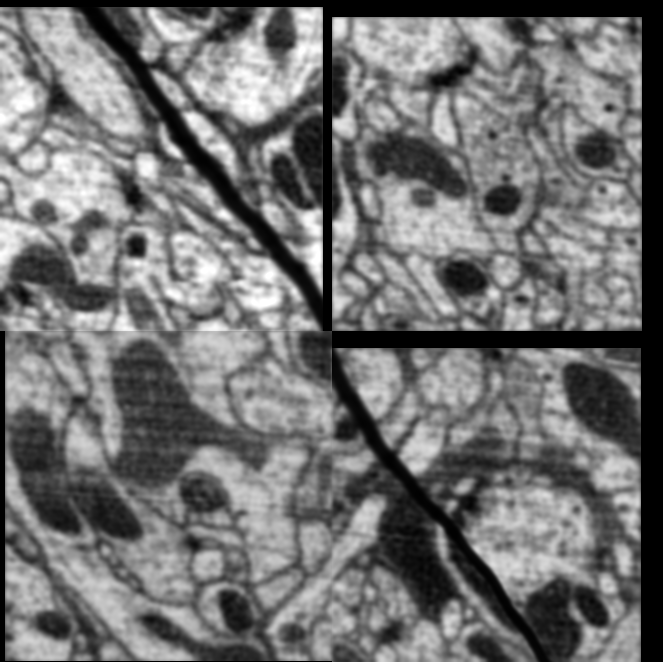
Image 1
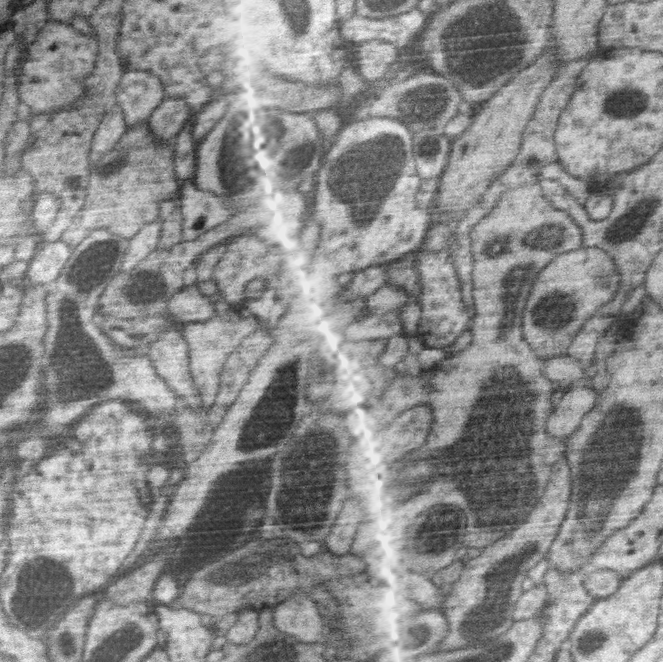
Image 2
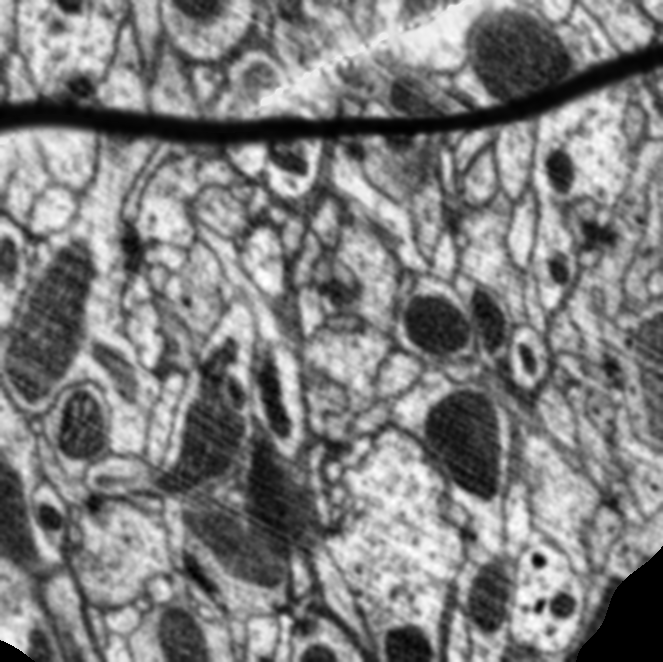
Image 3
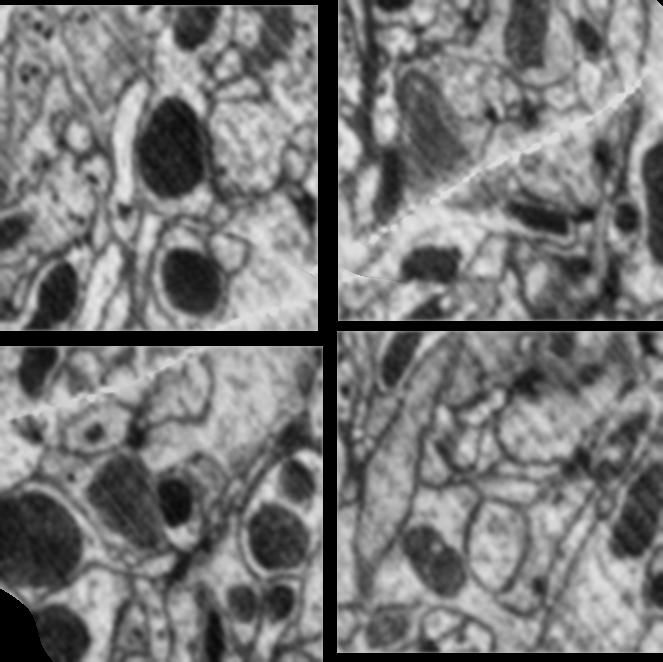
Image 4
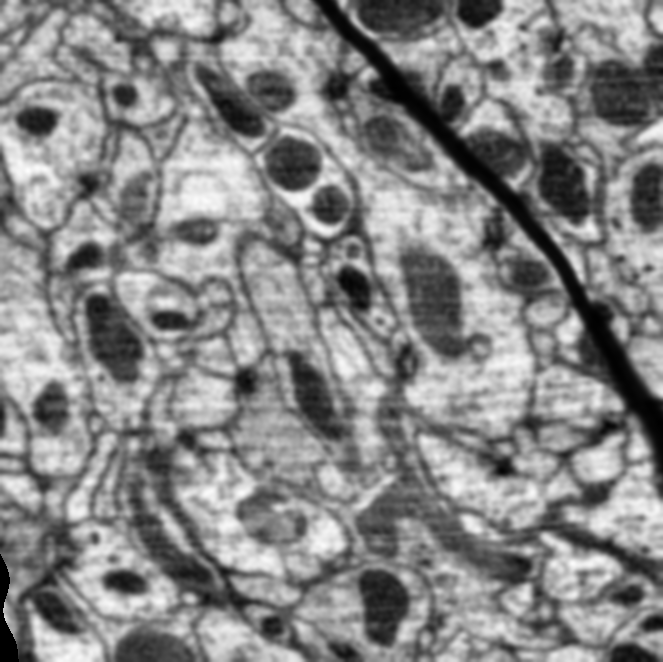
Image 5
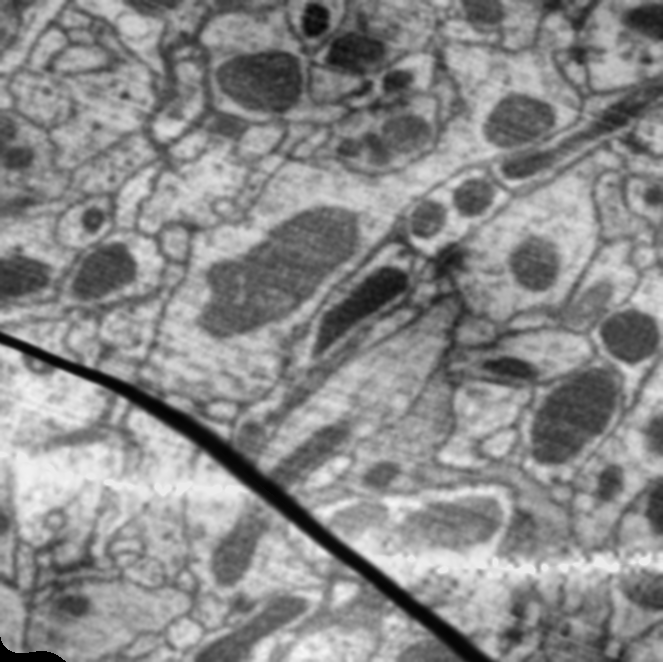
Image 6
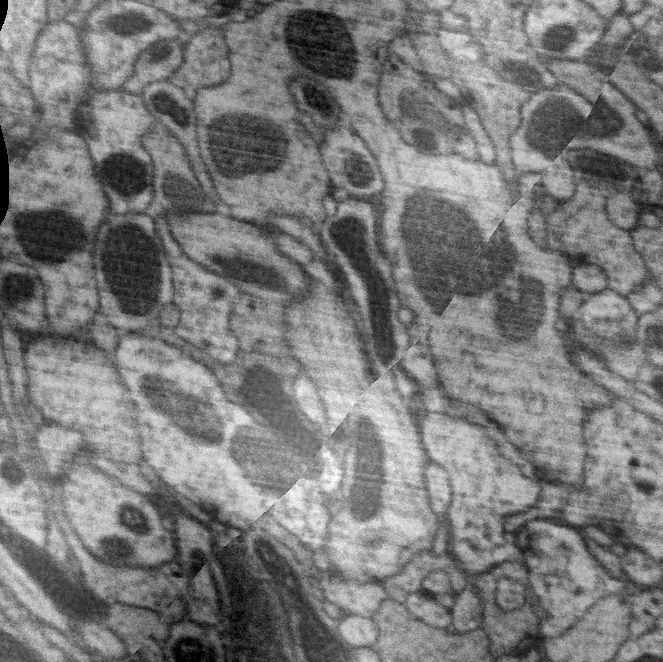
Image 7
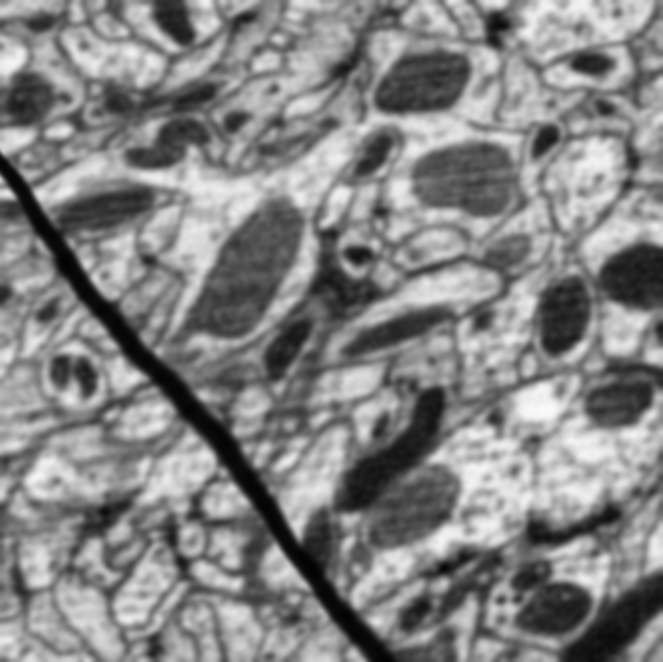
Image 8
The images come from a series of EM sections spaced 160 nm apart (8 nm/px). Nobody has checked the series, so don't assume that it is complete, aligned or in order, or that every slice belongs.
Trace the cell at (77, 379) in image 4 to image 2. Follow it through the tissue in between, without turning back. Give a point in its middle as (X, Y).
(136, 94)

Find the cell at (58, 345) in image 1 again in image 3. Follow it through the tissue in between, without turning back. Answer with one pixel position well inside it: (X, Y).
(9, 274)

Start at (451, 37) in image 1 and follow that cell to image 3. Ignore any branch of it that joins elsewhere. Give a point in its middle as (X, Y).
(520, 74)

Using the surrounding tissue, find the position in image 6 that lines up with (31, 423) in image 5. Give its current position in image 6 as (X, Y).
(626, 515)

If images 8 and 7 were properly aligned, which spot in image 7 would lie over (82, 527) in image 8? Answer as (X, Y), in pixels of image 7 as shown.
(641, 514)

